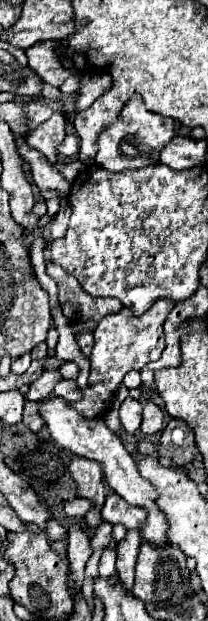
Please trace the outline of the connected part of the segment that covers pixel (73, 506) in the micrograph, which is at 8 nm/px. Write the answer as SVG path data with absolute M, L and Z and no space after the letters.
M74 498L74 500L68 500L64 510L70 518L84 518L86 512L92 508L92 502L90 500L84 500L84 498Z

